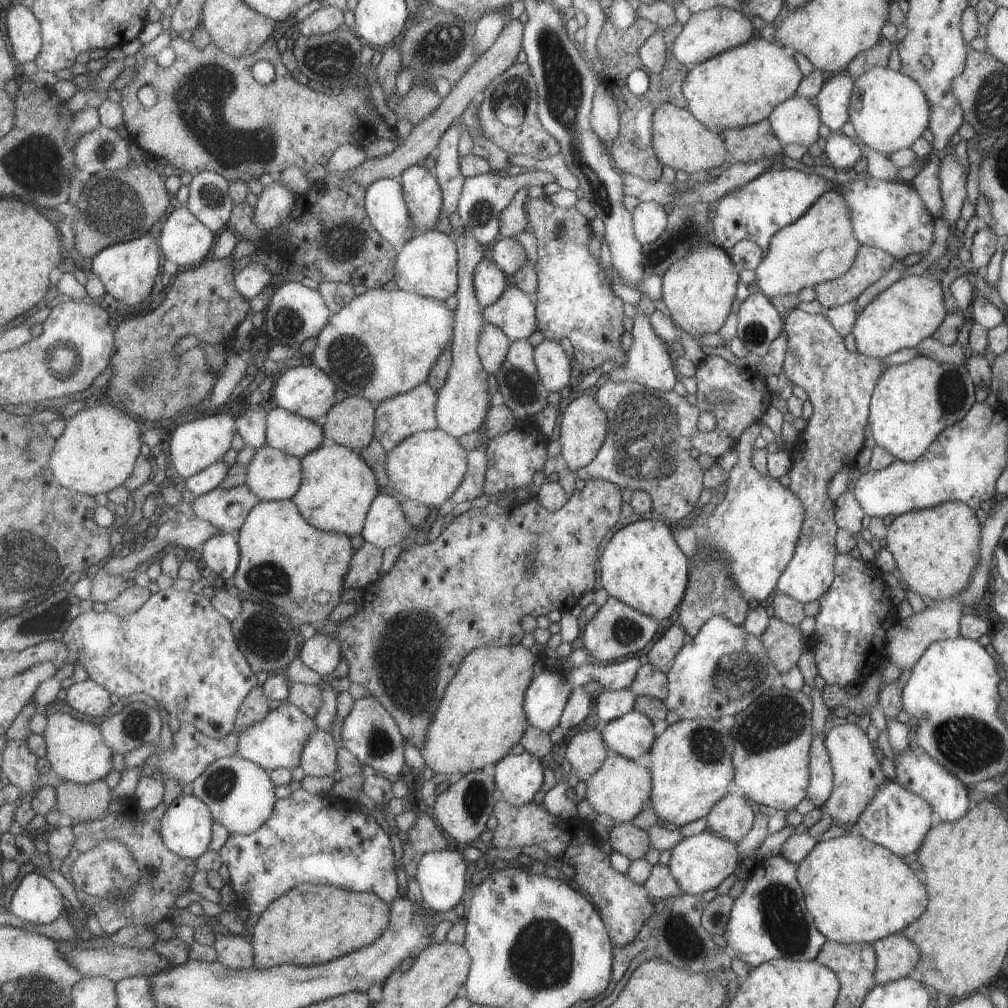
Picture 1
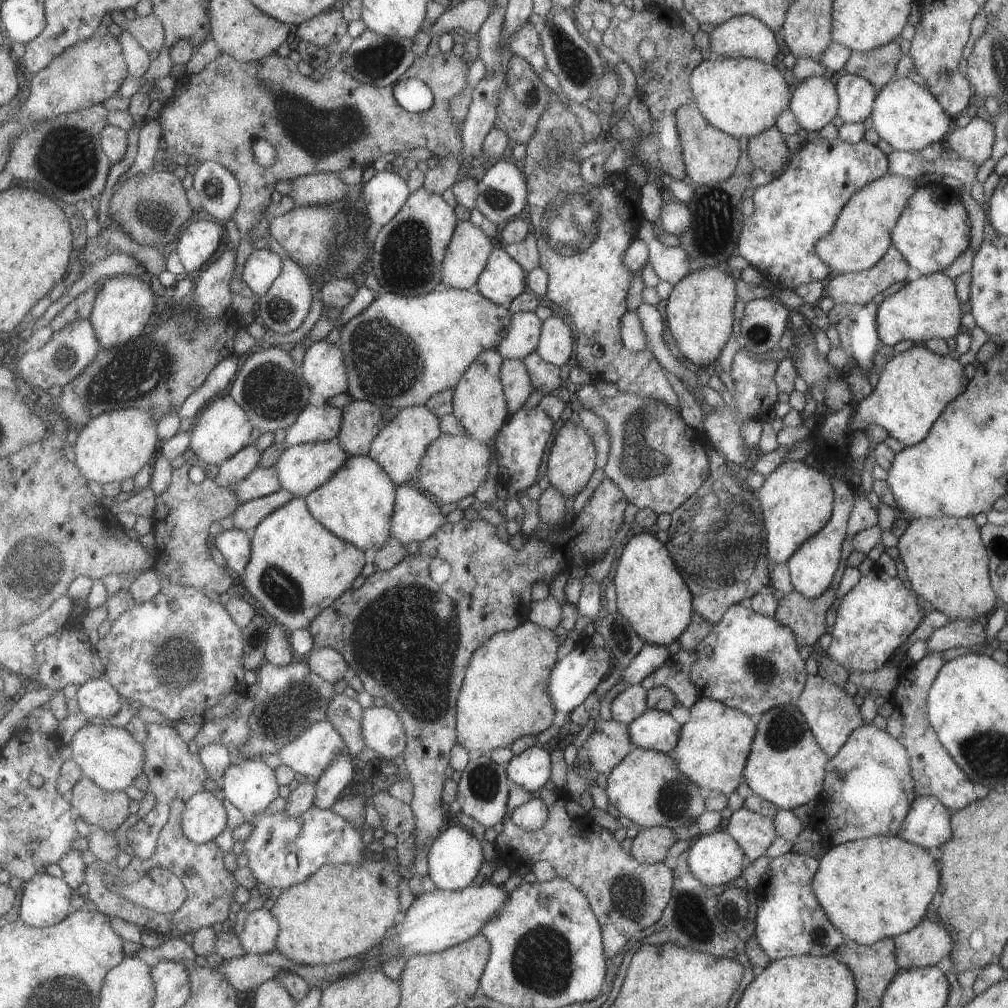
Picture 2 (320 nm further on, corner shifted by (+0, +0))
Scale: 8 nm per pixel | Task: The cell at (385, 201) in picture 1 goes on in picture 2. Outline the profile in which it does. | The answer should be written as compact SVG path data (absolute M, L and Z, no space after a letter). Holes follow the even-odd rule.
M370 172L363 184L360 202L374 229L389 222L410 196L407 183L397 173Z

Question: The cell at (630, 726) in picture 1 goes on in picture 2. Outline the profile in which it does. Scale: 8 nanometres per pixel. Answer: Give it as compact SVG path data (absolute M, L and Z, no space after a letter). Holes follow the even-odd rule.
M645 709L627 728L633 746L653 749L671 756L681 725L671 713Z

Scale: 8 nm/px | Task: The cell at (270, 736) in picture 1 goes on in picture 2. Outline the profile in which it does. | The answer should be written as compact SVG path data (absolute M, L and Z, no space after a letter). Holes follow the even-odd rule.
M321 721L304 730L291 744L280 750L283 764L307 778L321 778L334 760L348 750L338 728L330 721Z

